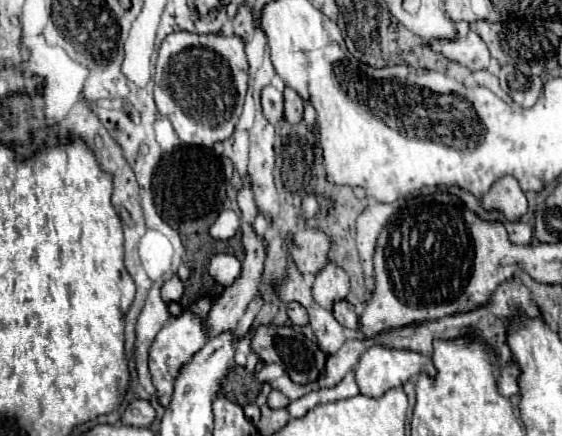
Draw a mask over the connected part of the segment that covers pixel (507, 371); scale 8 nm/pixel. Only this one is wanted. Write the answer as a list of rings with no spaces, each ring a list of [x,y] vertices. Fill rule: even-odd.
[[[513,364],[513,366],[503,366],[499,370],[499,376],[497,376],[497,390],[501,396],[513,396],[513,394],[519,394],[519,386],[517,386],[517,378],[519,378],[519,368]]]

